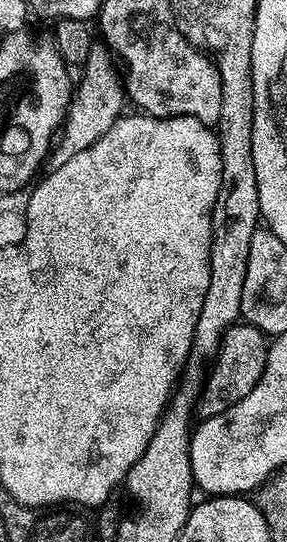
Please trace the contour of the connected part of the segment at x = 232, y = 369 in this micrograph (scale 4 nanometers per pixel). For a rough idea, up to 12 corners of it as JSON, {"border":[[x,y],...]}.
{"border":[[239,321],[223,334],[198,414],[237,405],[265,369],[268,336]]}

